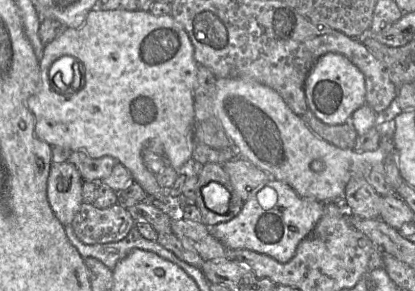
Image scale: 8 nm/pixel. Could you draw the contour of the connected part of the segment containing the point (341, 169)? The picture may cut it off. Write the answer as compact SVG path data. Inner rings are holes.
M217 79L212 108L213 116L220 121L226 134L239 149L241 157L267 172L271 178L288 184L299 196L314 198L321 203L335 202L341 208L348 207L345 200L347 183L352 178L365 177L367 180L372 166L384 163L388 153L393 150L394 124L386 129L386 135L382 135L380 145L374 151L357 152L354 149L341 149L317 136L301 116L290 109L278 92L254 80ZM314 160L323 162L321 171L315 172L311 169L310 165Z

